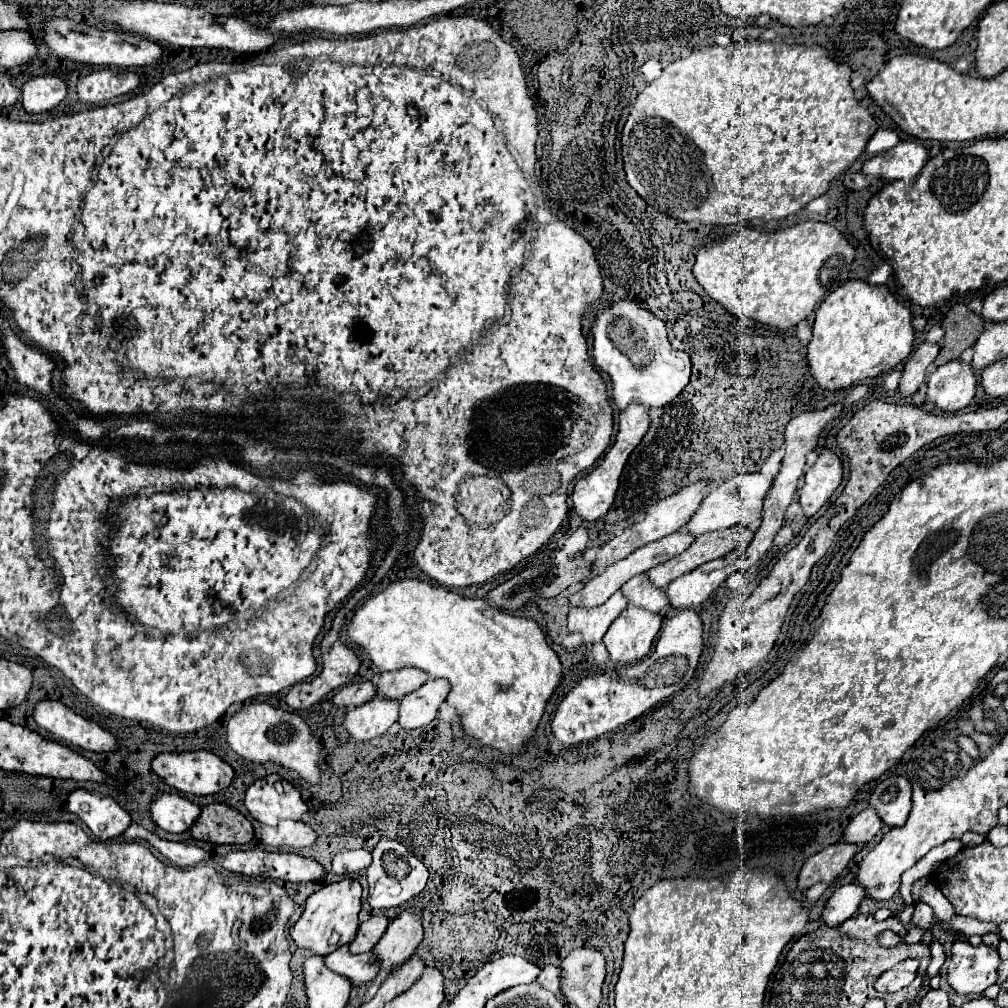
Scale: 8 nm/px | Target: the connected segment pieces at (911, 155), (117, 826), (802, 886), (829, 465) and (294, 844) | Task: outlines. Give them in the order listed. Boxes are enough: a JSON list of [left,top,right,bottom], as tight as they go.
[[863,138,929,180],[67,788,131,840],[797,842,857,892],[799,450,843,516],[261,820,317,850]]

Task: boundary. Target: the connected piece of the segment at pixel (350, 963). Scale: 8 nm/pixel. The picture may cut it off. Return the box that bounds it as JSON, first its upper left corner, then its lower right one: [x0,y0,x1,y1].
[325,946,377,986]

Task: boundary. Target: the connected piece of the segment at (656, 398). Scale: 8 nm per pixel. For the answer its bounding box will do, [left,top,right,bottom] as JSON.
[591,300,691,410]

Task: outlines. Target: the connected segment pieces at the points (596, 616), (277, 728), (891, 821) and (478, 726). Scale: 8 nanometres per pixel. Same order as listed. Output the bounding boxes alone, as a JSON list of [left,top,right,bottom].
[[569,592,627,644],[227,702,325,784],[869,776,911,826],[345,580,563,756]]

